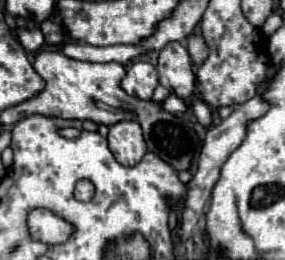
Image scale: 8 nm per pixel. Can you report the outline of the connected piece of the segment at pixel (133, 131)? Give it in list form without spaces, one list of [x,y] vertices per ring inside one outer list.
[[[119,121],[111,125],[107,141],[111,153],[121,165],[135,165],[147,153],[141,125],[135,121]]]

